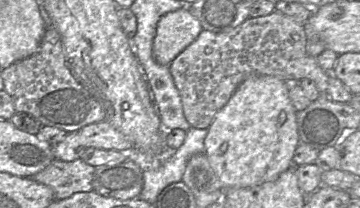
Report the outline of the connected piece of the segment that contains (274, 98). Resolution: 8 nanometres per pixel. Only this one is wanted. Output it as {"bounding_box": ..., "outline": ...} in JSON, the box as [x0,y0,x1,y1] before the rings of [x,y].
{"bounding_box":[204,76,300,190],"outline":[[[252,76],[237,87],[229,101],[216,113],[204,141],[204,154],[223,190],[231,187],[253,187],[273,181],[293,166],[294,152],[300,144],[296,112],[288,94],[288,83],[277,77]]]}

